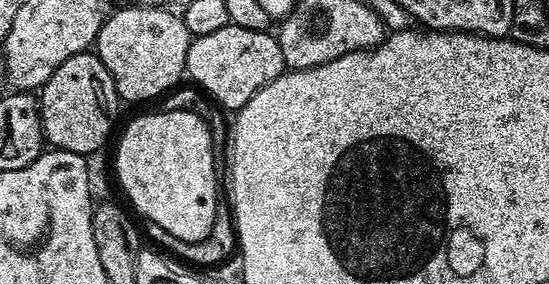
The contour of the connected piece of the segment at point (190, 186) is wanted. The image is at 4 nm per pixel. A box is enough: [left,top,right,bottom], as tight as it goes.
[116,110,216,242]

